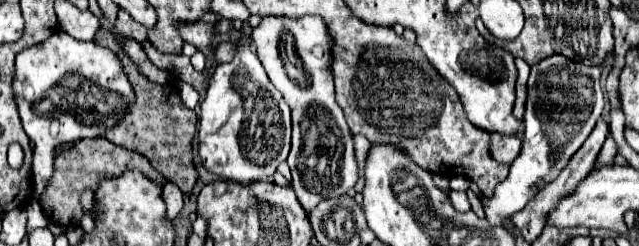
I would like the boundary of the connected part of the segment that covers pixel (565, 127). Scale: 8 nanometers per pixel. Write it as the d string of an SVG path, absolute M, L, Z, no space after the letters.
M561 55L547 57L531 67L527 81L529 95L523 149L513 161L509 177L497 185L493 197L483 197L483 207L491 225L499 225L503 217L511 217L521 211L537 195L537 189L553 181L567 165L569 157L573 157L573 153L577 153L577 149L585 143L603 111L603 91L599 83L601 71L601 67L587 67Z

